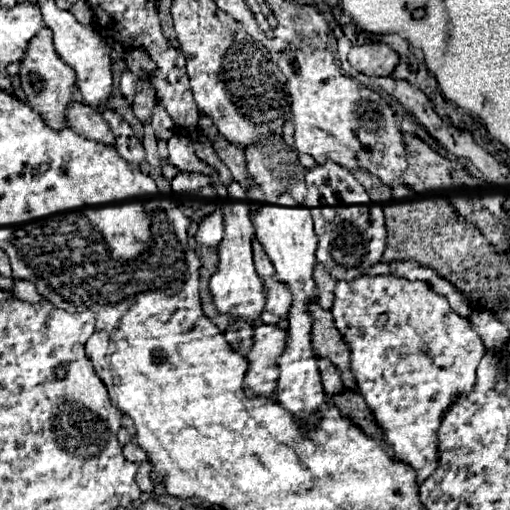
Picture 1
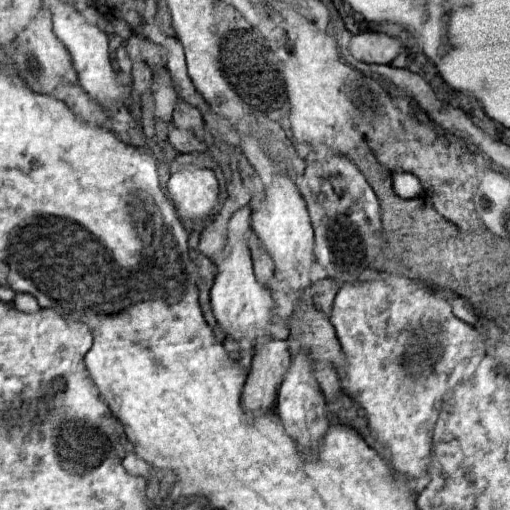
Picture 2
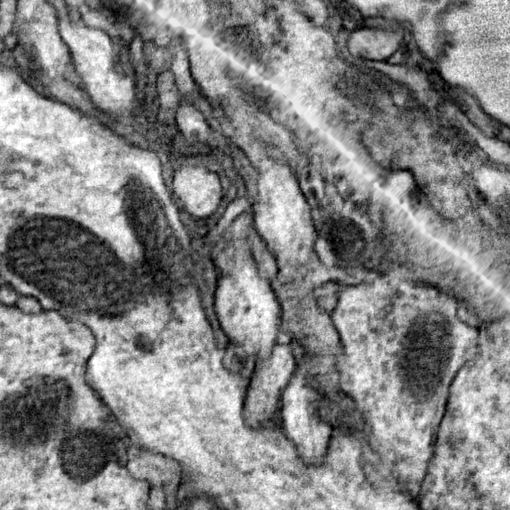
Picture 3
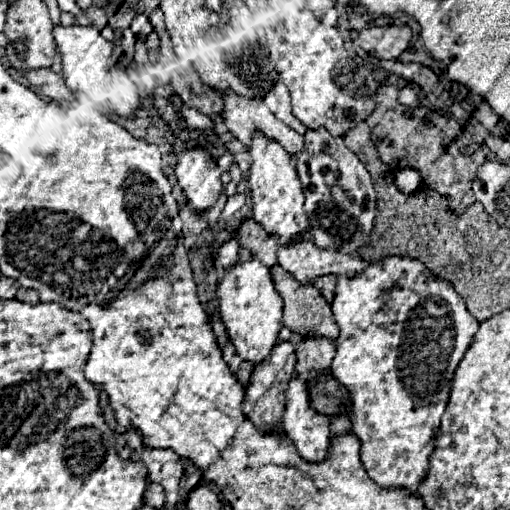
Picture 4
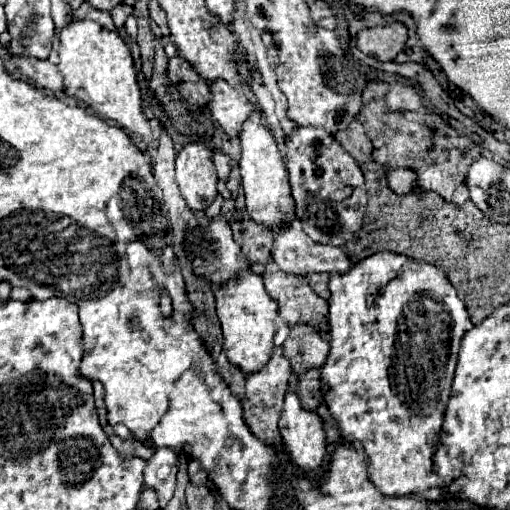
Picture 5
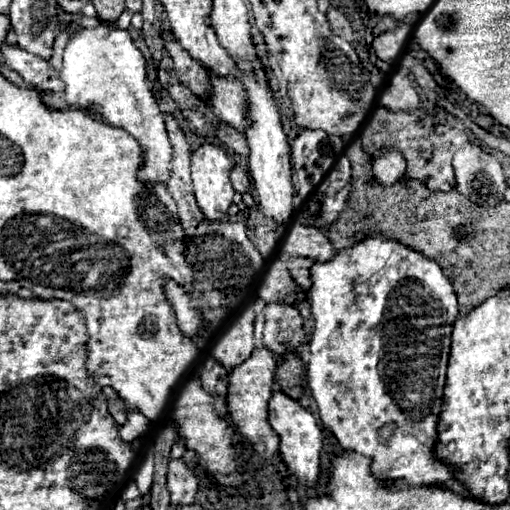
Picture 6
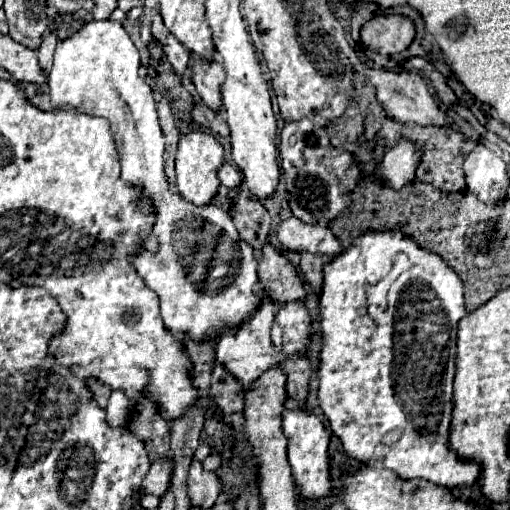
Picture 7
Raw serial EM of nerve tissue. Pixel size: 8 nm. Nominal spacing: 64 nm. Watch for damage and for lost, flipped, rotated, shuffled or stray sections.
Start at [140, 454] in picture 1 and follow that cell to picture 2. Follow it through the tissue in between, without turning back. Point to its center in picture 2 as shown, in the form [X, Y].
[133, 465]

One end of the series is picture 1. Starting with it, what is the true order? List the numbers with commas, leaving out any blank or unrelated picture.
1, 2, 3, 4, 5, 6, 7

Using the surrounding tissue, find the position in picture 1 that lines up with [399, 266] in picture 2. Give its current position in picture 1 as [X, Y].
[398, 256]

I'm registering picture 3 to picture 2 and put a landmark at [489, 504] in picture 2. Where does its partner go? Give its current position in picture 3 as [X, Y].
[493, 507]

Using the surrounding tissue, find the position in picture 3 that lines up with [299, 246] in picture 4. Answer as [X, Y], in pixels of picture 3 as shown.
[299, 252]

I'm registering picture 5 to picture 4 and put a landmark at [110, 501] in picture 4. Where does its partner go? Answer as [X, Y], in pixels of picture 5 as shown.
[106, 504]

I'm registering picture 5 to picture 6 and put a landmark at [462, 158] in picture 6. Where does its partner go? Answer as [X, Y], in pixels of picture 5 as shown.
[475, 166]

